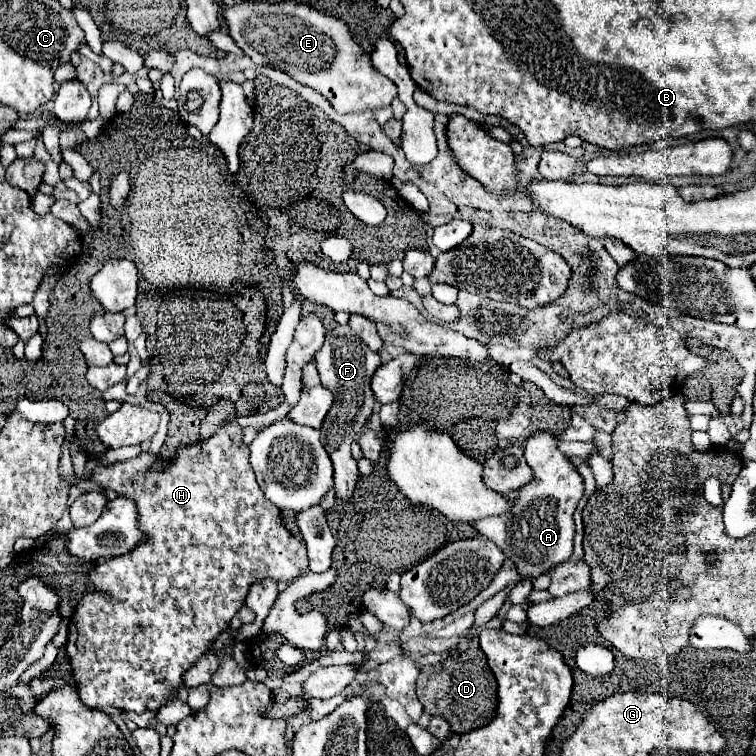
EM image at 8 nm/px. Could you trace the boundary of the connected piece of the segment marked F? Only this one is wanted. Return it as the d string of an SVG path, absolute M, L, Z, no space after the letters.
M339 325L327 333L325 343L315 353L313 363L317 365L323 387L329 387L329 391L333 391L333 405L321 425L321 443L325 443L325 451L329 453L333 463L337 499L349 501L359 477L357 461L351 457L349 445L353 443L357 433L361 433L361 429L365 427L365 421L373 413L375 395L371 391L371 377L381 365L381 357L369 351L369 347L365 347L365 343L361 343L361 339L357 339L357 335L349 331L349 325Z

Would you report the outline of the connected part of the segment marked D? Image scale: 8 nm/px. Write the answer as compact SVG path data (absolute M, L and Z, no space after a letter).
M473 637L469 649L459 657L421 669L417 677L417 697L429 715L445 717L455 733L469 733L493 721L497 711L497 681L479 647L479 639Z

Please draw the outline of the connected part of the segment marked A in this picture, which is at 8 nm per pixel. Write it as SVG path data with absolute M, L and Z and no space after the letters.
M537 433L527 439L525 461L533 469L533 479L527 487L517 491L513 507L505 511L505 515L479 519L473 527L515 563L521 579L535 579L567 561L573 553L573 511L583 495L583 479L571 461L557 449L557 441L551 433Z

